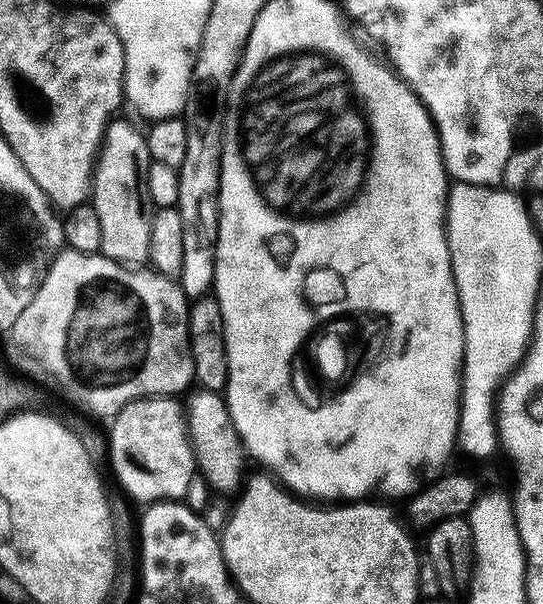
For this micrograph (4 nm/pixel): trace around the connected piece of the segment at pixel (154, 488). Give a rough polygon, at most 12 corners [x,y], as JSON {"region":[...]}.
{"region":[[173,396],[130,402],[108,461],[141,503],[182,499],[196,462]]}

